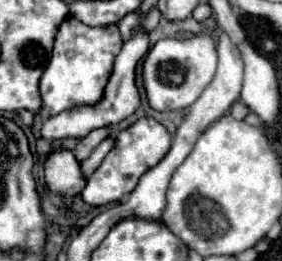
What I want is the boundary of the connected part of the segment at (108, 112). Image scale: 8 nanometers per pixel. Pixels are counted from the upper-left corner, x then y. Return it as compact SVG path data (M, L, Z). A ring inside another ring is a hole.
M141 30L135 32L135 36L123 44L121 52L117 54L117 60L115 60L115 66L113 66L113 76L109 78L109 84L105 88L105 96L101 100L101 104L97 106L77 106L77 108L71 108L71 110L65 110L57 116L51 116L49 120L43 122L41 126L41 136L45 140L63 140L63 138L83 138L87 132L95 130L95 128L101 128L101 126L113 126L117 122L121 122L123 118L131 116L137 106L139 106L139 92L137 92L137 86L135 86L135 66L137 62L147 54L149 50L149 38L147 34L143 34Z

